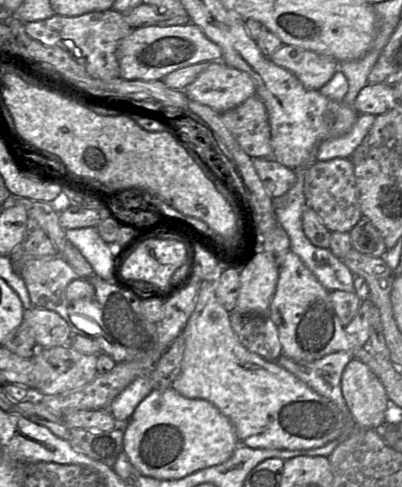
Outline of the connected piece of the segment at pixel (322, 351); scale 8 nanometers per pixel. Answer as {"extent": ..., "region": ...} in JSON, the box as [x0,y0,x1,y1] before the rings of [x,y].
{"extent":[269,250,353,361],"region":[[[291,250],[279,267],[279,276],[269,307],[269,317],[278,330],[282,354],[297,361],[313,361],[337,352],[353,352],[353,343],[345,332],[329,300],[329,291],[303,261]]]}

